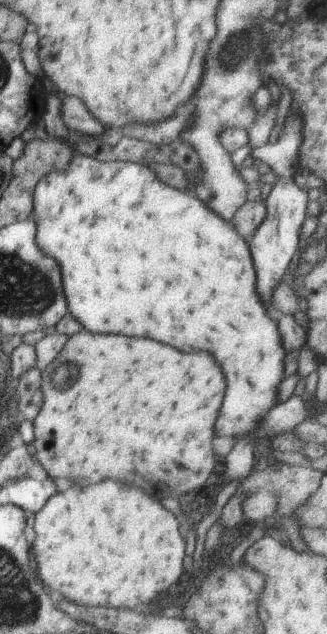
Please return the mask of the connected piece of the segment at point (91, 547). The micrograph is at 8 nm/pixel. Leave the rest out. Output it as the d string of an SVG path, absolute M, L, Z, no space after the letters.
M103 480L103 482L95 484L95 486L87 486L87 488L73 486L65 492L57 492L39 512L35 513L33 528L35 540L32 542L31 556L40 581L47 589L57 590L57 592L63 594L65 599L86 607L129 608L142 612L145 608L149 608L151 602L155 602L155 600L165 595L169 588L179 580L179 576L183 572L183 558L185 558L187 543L186 540L183 540L181 532L179 532L179 522L175 520L175 516L169 510L165 510L157 500L149 498L137 486L127 486L127 484L119 484L119 482L113 482L113 480Z

